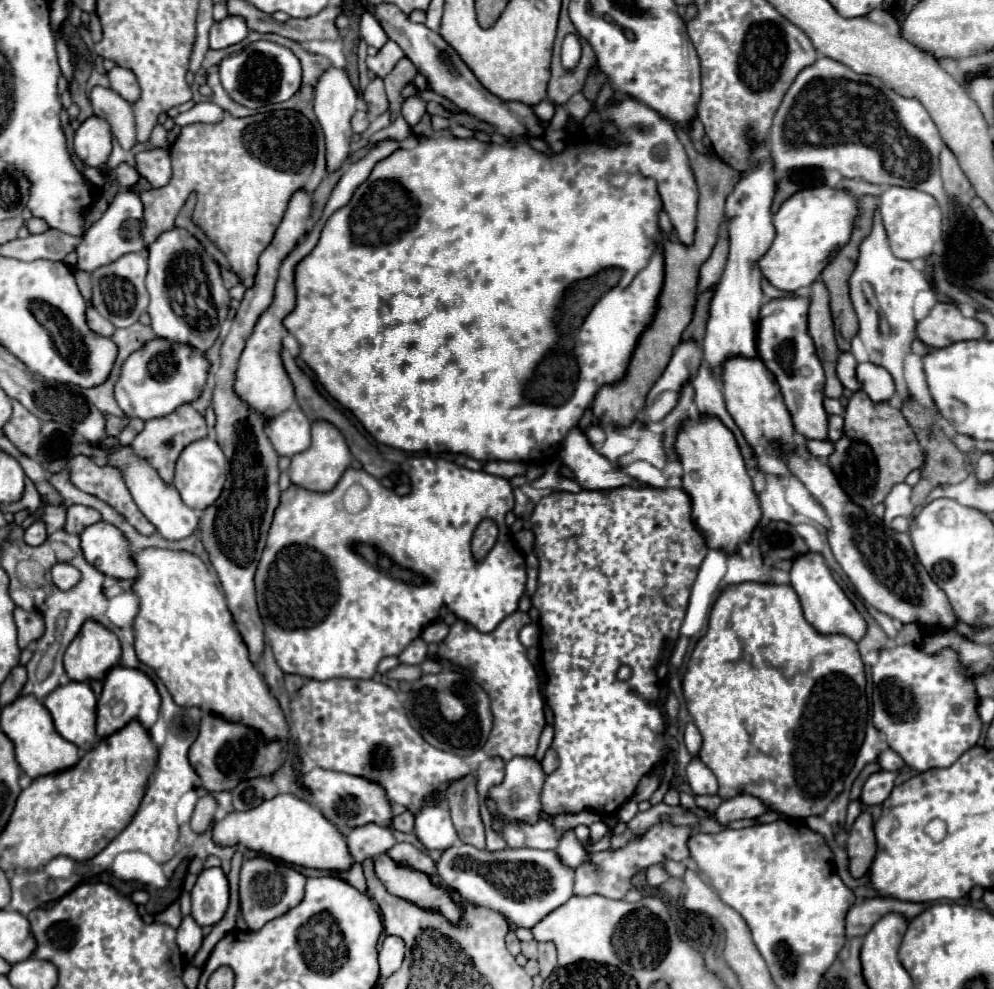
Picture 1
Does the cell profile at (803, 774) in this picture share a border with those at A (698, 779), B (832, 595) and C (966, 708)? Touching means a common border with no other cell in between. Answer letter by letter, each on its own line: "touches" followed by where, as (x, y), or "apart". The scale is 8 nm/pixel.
A: touches (711, 770)
B: touches (812, 625)
C: touches (870, 713)

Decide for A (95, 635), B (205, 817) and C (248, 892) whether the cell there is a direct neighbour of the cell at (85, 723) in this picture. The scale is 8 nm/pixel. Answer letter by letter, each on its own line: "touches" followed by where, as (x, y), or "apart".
A: touches (80, 681)
B: apart
C: apart

